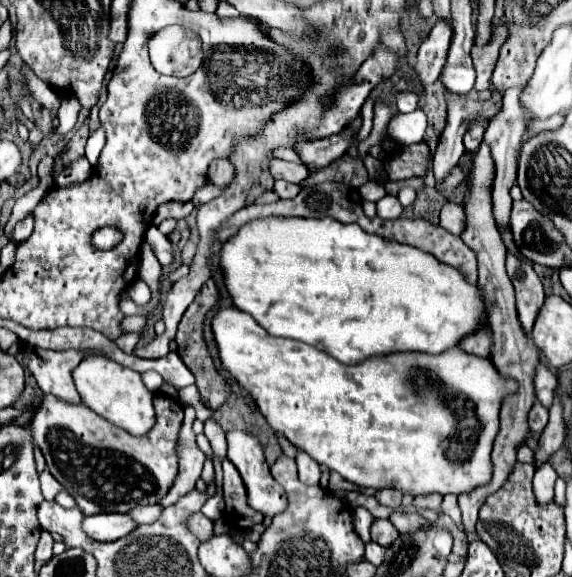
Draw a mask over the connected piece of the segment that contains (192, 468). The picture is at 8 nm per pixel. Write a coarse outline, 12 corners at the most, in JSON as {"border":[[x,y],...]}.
{"border":[[193,406],[185,408],[177,440],[179,476],[163,506],[195,488],[205,454],[191,428]]}

